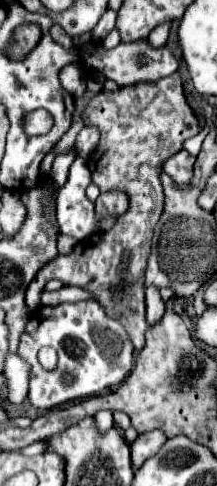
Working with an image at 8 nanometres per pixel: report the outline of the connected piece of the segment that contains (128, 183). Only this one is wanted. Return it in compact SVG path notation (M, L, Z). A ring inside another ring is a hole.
M173 72L171 76L165 76L161 80L155 82L137 82L131 86L121 86L115 92L109 90L101 90L97 96L93 96L87 106L83 108L83 124L85 126L93 126L99 130L101 138L97 148L91 152L91 156L87 158L87 166L91 170L91 180L101 188L101 190L109 190L109 188L117 188L129 194L129 210L115 222L115 226L103 234L93 234L81 242L77 242L77 246L73 248L71 254L67 256L57 256L55 260L51 260L51 264L47 264L45 268L41 268L35 276L35 280L29 284L26 290L25 301L31 310L37 310L40 303L41 292L49 280L57 278L67 286L79 286L83 290L87 290L95 302L99 302L107 316L111 316L113 320L121 322L121 326L127 330L133 350L141 352L145 346L145 332L147 332L147 320L145 320L145 268L147 268L147 258L149 258L149 250L153 244L153 230L155 224L159 222L159 216L163 212L163 188L159 182L159 174L161 174L161 164L173 156L175 152L179 152L183 148L183 142L195 134L199 134L201 130L201 120L195 116L193 108L189 106L185 94L183 94L183 86L181 86L181 76L179 72Z

